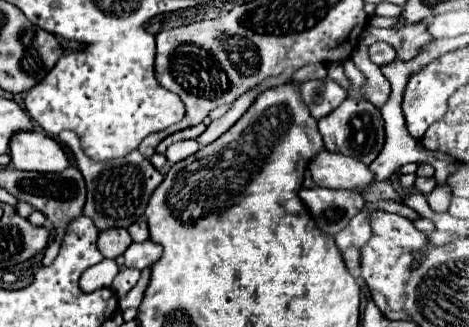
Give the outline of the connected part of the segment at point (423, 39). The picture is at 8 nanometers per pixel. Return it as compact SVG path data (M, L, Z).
M419 22L415 26L407 26L403 30L393 30L393 28L373 28L367 26L361 34L363 44L375 44L375 42L387 42L395 48L399 60L411 60L417 52L419 46L425 46L431 42L431 36L425 28L427 22Z

